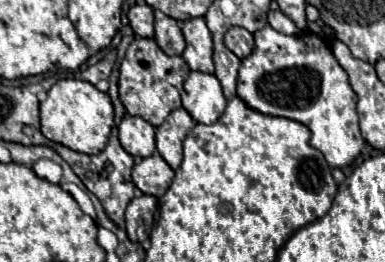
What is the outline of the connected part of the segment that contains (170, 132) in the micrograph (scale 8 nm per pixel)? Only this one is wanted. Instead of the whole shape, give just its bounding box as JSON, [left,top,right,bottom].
[156,108,196,170]

